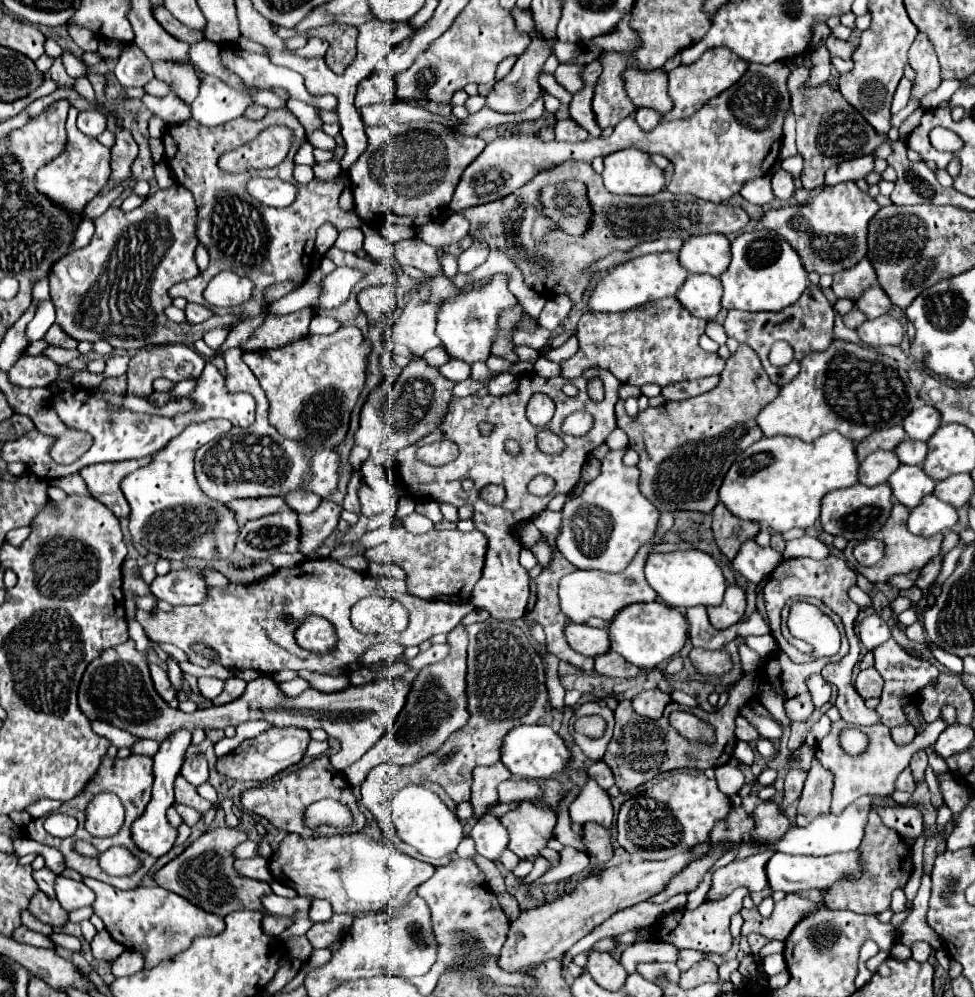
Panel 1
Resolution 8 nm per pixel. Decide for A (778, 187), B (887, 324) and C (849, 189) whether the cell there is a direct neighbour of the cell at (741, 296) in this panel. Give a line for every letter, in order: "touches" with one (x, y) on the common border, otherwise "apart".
A: apart
B: apart
C: touches (789, 245)

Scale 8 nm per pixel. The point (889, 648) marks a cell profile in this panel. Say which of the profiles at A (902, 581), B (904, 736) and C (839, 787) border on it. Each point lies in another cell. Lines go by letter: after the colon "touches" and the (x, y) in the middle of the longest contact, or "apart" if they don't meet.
A: apart
B: touches (900, 725)
C: touches (885, 725)

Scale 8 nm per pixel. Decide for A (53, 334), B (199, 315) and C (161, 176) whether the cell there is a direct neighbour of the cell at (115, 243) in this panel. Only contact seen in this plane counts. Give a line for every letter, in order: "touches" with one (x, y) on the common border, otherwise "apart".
A: touches (65, 332)
B: touches (200, 322)
C: touches (168, 187)

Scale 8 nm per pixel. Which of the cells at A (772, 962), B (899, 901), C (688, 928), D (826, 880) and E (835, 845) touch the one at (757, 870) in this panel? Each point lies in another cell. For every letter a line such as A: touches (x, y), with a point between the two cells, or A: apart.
A: apart
B: apart
C: touches (730, 893)
D: touches (765, 870)
E: touches (757, 853)

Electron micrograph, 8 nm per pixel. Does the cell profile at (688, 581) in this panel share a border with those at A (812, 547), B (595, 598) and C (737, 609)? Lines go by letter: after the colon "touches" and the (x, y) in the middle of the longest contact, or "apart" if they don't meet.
A: apart
B: touches (646, 579)
C: touches (722, 598)

